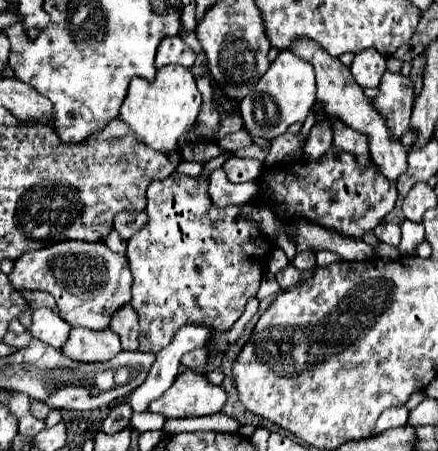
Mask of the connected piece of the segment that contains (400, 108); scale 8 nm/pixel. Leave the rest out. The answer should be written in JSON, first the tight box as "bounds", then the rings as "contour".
{"bounds":[373,72,413,140],"contour":[[[385,72],[379,84],[379,94],[373,98],[373,108],[387,120],[393,140],[399,140],[409,128],[413,108],[411,80],[401,74]]]}

